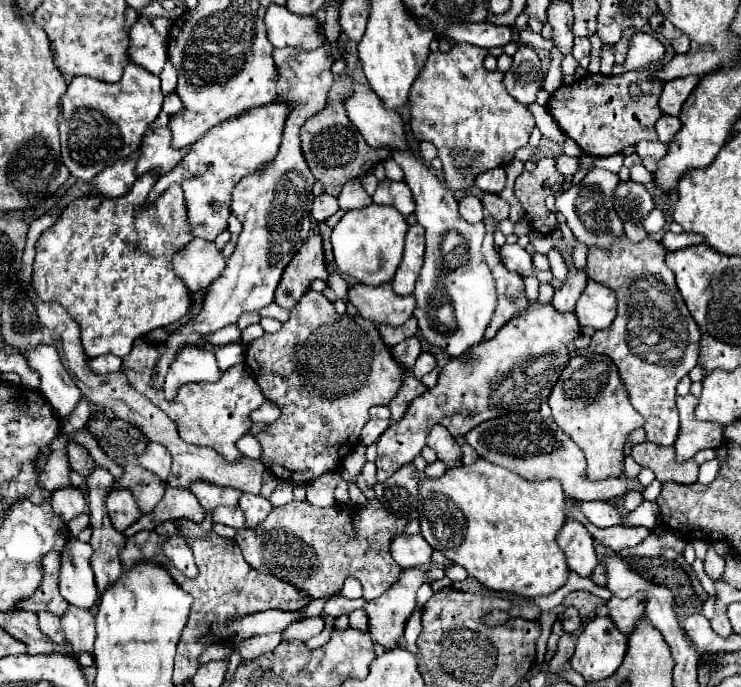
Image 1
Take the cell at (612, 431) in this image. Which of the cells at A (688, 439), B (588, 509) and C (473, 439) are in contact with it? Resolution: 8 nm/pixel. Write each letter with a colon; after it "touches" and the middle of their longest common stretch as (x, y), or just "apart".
A: apart
B: apart
C: touches (583, 452)

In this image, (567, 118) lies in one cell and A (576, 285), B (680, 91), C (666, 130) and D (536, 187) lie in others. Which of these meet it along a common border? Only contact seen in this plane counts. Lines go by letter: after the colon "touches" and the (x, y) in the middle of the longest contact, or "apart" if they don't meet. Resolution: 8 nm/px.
A: apart
B: touches (658, 100)
C: touches (655, 128)
D: apart

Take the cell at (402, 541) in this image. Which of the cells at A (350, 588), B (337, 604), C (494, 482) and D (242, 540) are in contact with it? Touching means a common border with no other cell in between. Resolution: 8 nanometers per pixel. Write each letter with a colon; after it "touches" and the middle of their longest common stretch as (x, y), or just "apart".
A: apart
B: apart
C: touches (426, 540)
D: touches (390, 551)

